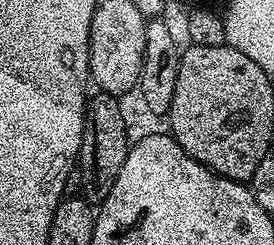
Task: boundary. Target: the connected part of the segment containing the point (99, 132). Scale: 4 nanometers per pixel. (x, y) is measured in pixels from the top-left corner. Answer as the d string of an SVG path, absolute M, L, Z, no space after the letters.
M104 93L90 94L85 104L85 132L81 134L79 171L86 179L83 197L91 205L100 205L111 193L111 185L123 169L123 161L131 146L129 131L125 128L125 115L121 112L118 96Z

